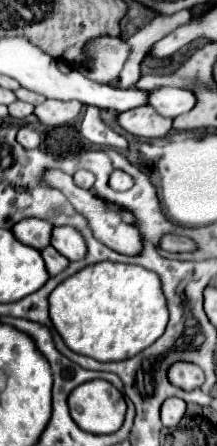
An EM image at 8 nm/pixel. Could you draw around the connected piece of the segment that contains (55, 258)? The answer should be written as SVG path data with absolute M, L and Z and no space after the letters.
M53 246L43 248L43 250L41 250L41 256L45 258L45 266L47 266L47 272L49 272L51 276L57 276L59 272L63 272L63 270L69 266L69 260L67 260L63 254L59 254Z

